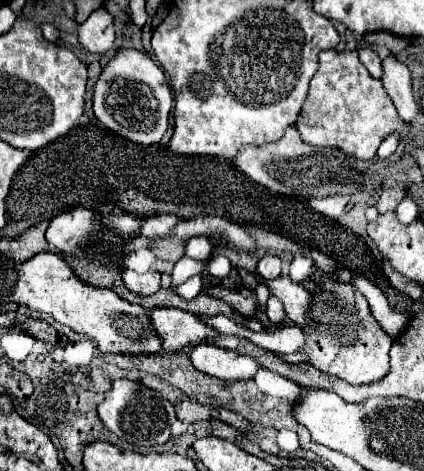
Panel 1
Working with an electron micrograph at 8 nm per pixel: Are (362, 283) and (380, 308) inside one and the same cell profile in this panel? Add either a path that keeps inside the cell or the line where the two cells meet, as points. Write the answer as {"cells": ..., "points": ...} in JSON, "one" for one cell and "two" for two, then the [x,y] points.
{"cells":"one","points":[[374,296]]}

